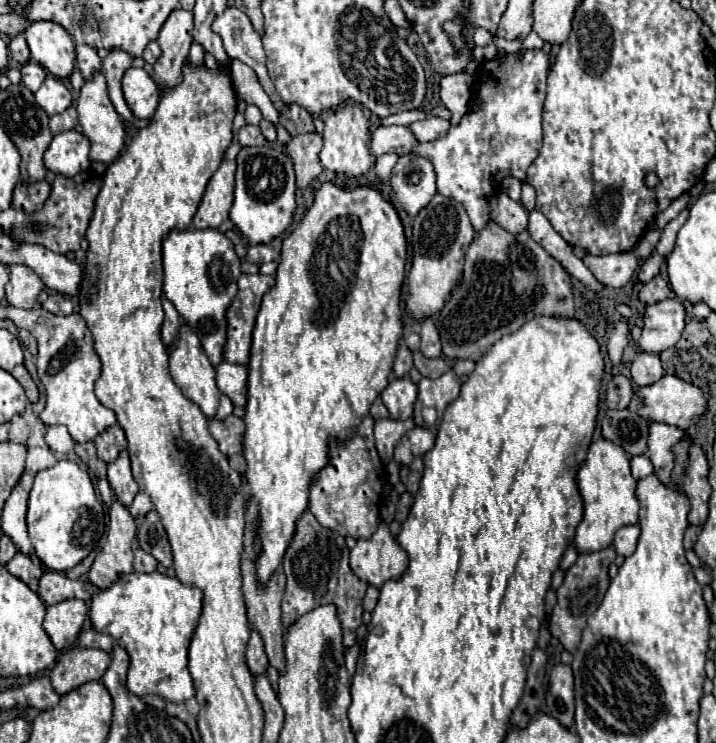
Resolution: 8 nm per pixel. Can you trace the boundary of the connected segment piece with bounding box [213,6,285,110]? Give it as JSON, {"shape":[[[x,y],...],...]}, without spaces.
{"shape":[[[231,6],[221,16],[215,18],[213,30],[221,36],[225,52],[233,60],[241,60],[243,64],[251,66],[263,86],[263,90],[269,94],[271,102],[277,110],[283,110],[283,102],[275,90],[275,84],[267,76],[265,68],[265,50],[261,46],[261,36],[255,32],[251,20],[247,14],[243,14],[239,8]]]}

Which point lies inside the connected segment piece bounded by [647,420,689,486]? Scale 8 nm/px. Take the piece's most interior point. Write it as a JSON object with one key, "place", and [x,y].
{"place":[662,437]}

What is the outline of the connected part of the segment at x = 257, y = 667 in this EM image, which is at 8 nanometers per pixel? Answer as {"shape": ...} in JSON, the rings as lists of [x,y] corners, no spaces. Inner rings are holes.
{"shape":[[[253,628],[251,630],[251,638],[247,644],[247,666],[253,674],[261,674],[267,670],[267,654],[265,654],[265,646],[263,640],[259,636],[259,632]]]}

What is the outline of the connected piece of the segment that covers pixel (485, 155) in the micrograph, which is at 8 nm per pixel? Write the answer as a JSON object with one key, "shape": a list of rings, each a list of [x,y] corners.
{"shape":[[[541,48],[519,50],[483,62],[473,92],[479,108],[469,110],[457,126],[451,126],[445,138],[423,142],[413,150],[413,154],[431,158],[437,172],[437,192],[461,202],[475,230],[489,222],[489,200],[497,190],[495,186],[501,186],[507,176],[523,182],[529,164],[539,154],[541,110],[549,70],[549,54]]]}

